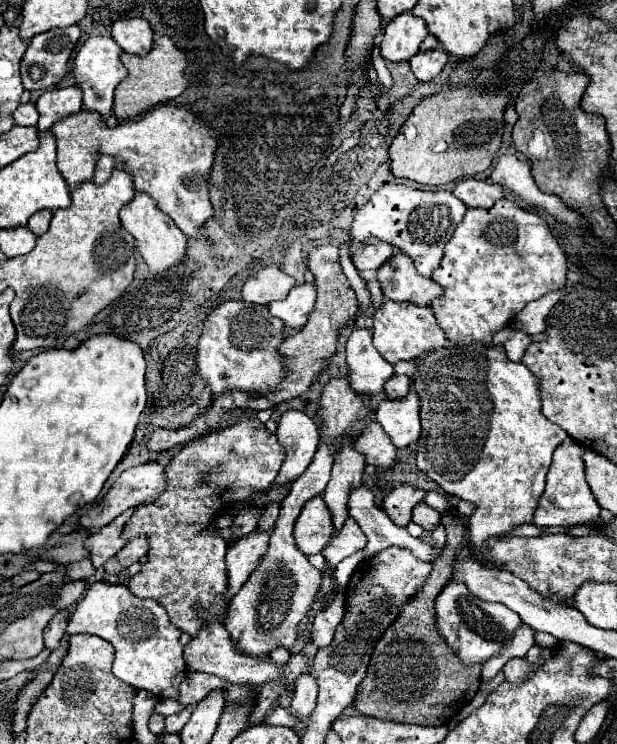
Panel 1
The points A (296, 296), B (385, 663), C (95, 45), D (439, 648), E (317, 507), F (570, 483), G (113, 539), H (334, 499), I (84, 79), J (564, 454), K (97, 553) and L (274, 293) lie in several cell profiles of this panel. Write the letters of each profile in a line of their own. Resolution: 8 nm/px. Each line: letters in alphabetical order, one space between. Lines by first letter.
A
B D
C I
E
F J
G K
H
L

